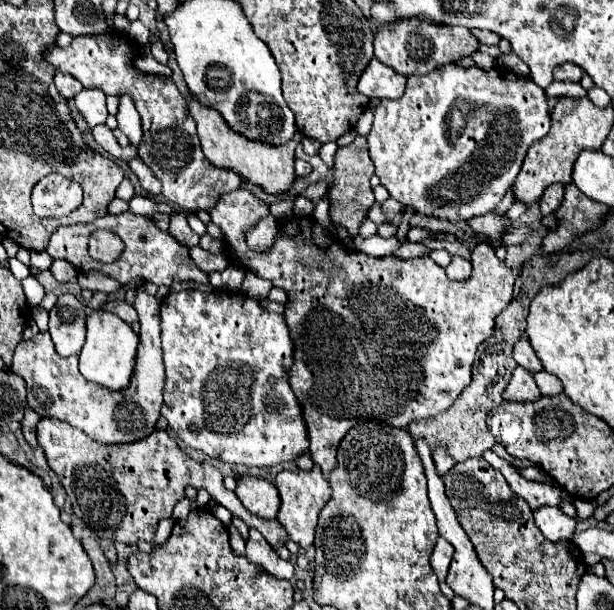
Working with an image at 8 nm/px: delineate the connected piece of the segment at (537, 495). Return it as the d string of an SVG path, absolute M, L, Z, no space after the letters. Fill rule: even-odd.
M486 450L484 458L492 468L502 472L502 476L506 478L512 492L518 494L520 498L524 498L532 510L536 510L540 506L558 506L560 502L566 500L564 498L566 492L560 486L550 486L550 484L526 480L512 464L508 464L504 458L500 458L494 450Z

